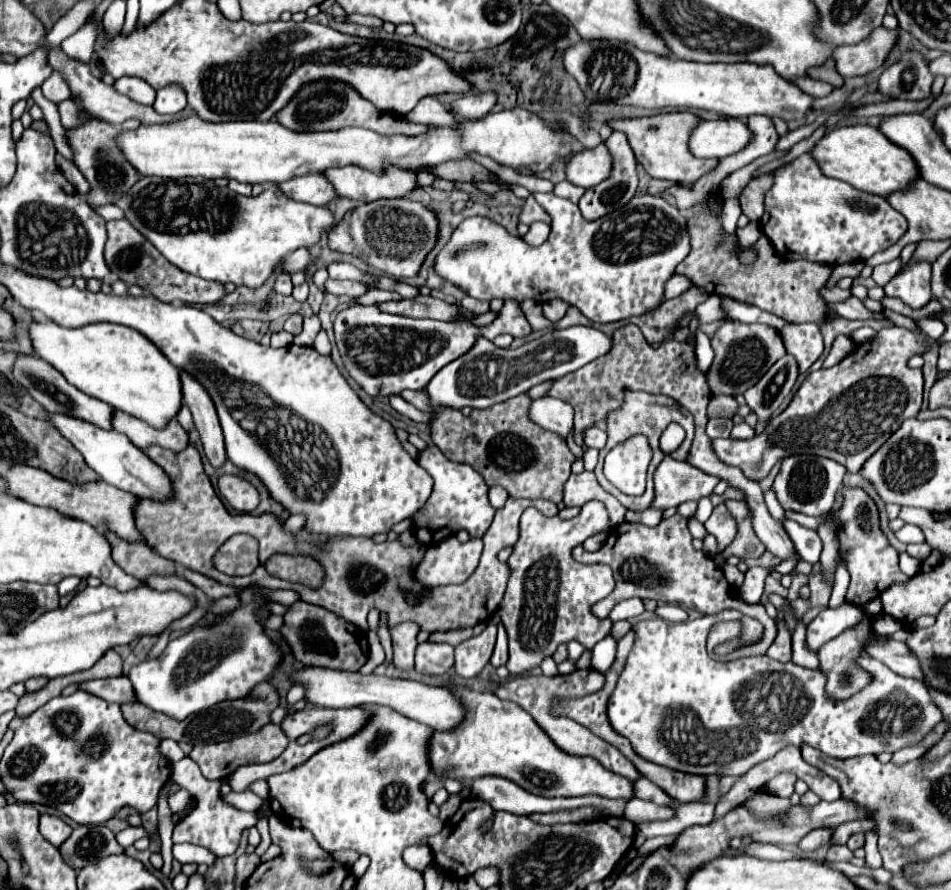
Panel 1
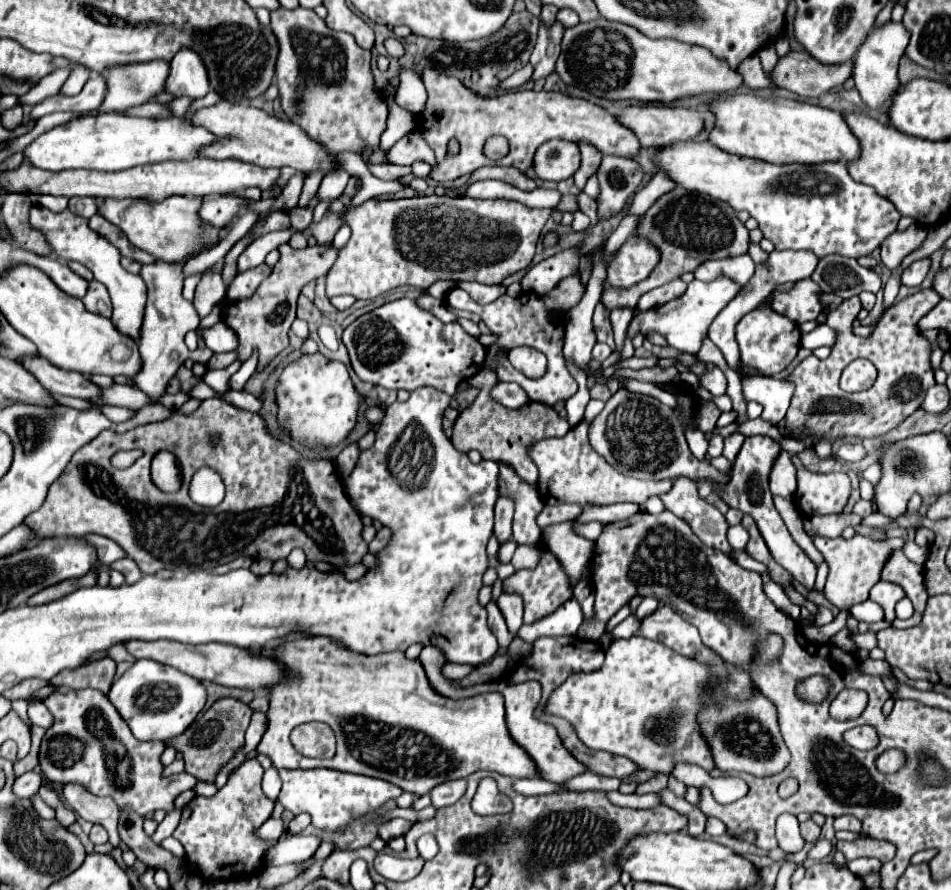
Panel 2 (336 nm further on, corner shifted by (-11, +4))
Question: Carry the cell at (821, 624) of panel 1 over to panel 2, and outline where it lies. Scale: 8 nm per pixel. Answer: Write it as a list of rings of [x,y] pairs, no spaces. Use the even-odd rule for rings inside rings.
[[[862,601],[860,605],[852,605],[850,609],[852,617],[858,619],[858,621],[866,621],[866,623],[876,623],[882,619],[882,611],[880,611],[880,605],[876,605],[874,601]]]

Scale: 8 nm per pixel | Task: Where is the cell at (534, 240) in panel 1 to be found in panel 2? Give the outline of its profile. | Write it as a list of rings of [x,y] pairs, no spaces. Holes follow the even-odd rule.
[[[414,299],[390,301],[358,317],[344,329],[342,341],[348,349],[354,373],[362,381],[386,389],[414,391],[418,387],[434,387],[446,395],[454,395],[462,381],[482,369],[486,357],[486,349],[476,337],[468,335],[458,323],[442,323],[418,307]]]

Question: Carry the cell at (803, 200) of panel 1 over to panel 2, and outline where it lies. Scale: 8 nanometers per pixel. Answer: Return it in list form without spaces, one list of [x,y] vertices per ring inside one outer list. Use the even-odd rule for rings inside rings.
[[[708,141],[670,143],[660,151],[656,151],[652,161],[676,185],[720,199],[728,203],[734,211],[742,211],[742,209],[748,211],[758,221],[764,237],[770,239],[776,249],[790,249],[790,251],[810,249],[816,257],[838,253],[844,257],[858,259],[878,249],[880,243],[892,231],[896,231],[896,225],[900,221],[900,213],[896,211],[896,207],[884,197],[876,195],[872,187],[854,181],[842,161],[826,161],[820,165],[800,165],[800,163],[772,165],[758,159],[740,159],[736,155],[716,149]]]

